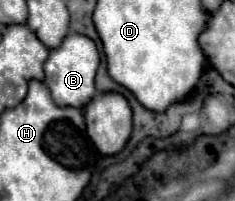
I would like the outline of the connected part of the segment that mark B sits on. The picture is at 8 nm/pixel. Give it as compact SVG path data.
M69 33L61 47L49 51L49 59L45 61L45 85L49 87L55 103L59 107L77 107L83 109L95 95L95 73L99 67L99 51L87 35Z

